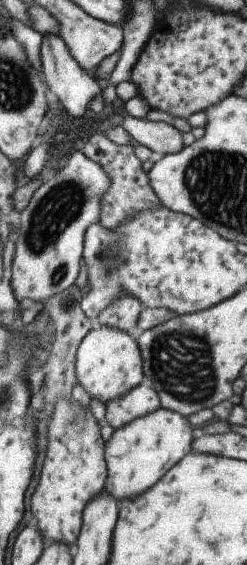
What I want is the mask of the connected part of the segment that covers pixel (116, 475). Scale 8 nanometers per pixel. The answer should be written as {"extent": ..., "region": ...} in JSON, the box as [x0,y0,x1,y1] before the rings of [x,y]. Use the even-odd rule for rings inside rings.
{"extent":[104,408,193,503],"region":[[[157,408],[145,416],[133,418],[131,422],[114,429],[104,442],[104,458],[107,476],[104,480],[105,492],[119,503],[121,500],[138,498],[149,490],[169,468],[191,450],[193,428],[176,412]]]}

